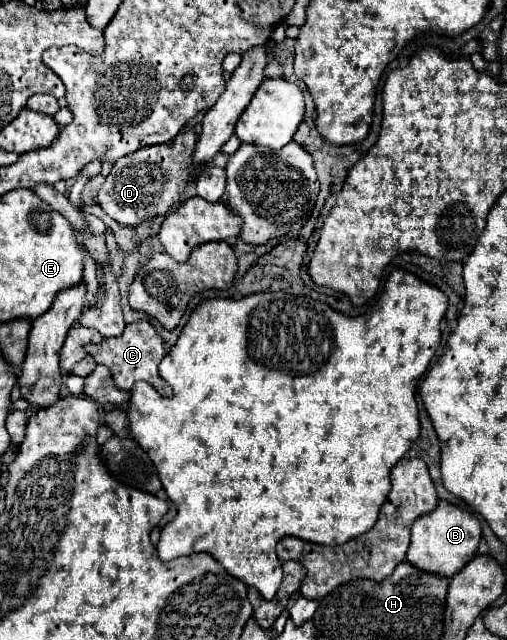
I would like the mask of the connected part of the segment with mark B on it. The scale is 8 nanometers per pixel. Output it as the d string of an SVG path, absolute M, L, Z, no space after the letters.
M442 501L442 503L438 503L438 507L434 511L426 513L414 521L406 561L428 573L436 573L436 575L452 579L454 573L458 573L476 555L480 537L482 537L480 521L472 513Z

